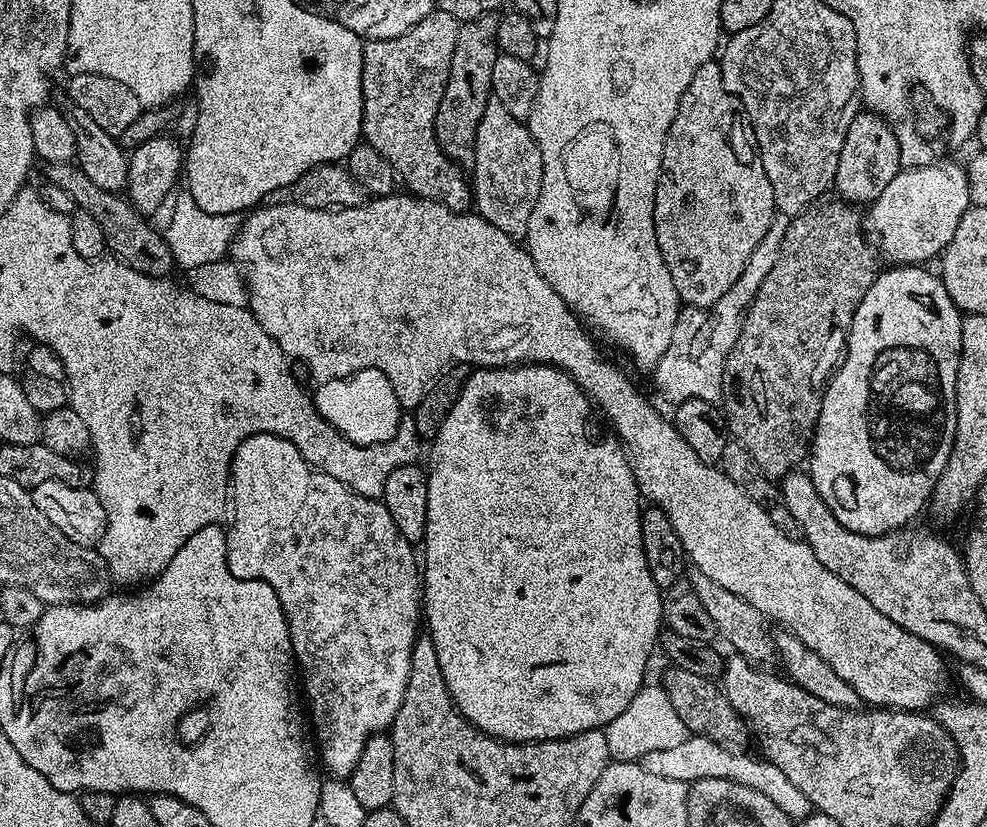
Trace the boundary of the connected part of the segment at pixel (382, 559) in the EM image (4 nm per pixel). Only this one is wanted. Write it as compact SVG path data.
M254 434L240 443L232 459L230 500L234 505L234 511L231 513L232 528L227 529L230 574L234 574L234 578L266 582L270 590L278 594L278 602L282 602L282 610L286 614L290 630L292 652L302 673L302 692L306 697L307 711L310 713L310 728L311 731L312 728L316 731L316 740L320 743L320 756L328 767L327 775L332 778L351 777L356 763L362 758L366 742L371 736L387 733L391 729L406 694L410 674L410 654L422 632L422 572L418 567L417 553L416 556L412 553L413 541L402 538L398 526L394 526L394 518L390 518L390 510L386 510L383 502L367 500L362 494L338 482L338 478L330 478L330 474L319 472L317 468L305 462L302 454L291 442L274 434Z

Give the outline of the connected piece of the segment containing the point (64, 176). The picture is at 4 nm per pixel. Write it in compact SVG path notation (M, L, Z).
M79 163L50 164L47 165L46 171L48 171L47 183L66 190L66 194L70 194L70 198L74 198L79 211L89 212L98 221L98 227L101 228L102 235L106 237L108 243L107 251L113 257L123 260L131 268L138 270L138 274L161 278L169 275L168 271L174 268L170 246L157 229L155 232L144 221L147 219L137 212L136 207L128 199L115 192L102 190L102 186L90 182L90 178L86 178L86 174L80 169Z

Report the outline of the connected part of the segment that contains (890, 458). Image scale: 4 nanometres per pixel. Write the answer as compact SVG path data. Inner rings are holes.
M890 266L886 272L881 271L876 281L866 290L862 302L858 302L858 310L854 310L852 325L848 328L846 351L824 390L824 401L820 417L816 423L816 431L812 433L810 459L806 468L812 477L818 494L822 494L822 502L830 506L830 514L846 526L846 530L854 530L854 534L867 536L887 536L895 534L908 524L932 499L932 491L950 458L950 450L956 433L956 375L960 361L962 346L962 313L950 298L944 281L935 271L927 272L924 266Z

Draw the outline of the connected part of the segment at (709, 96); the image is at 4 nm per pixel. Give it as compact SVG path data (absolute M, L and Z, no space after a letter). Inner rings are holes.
M712 58L705 59L704 64L698 66L698 74L690 78L676 117L670 122L654 198L654 234L658 250L662 250L666 270L681 301L693 308L709 308L718 302L718 298L742 278L750 254L761 248L776 213L774 186L770 186L770 178L766 178L740 99L726 90L719 63Z

